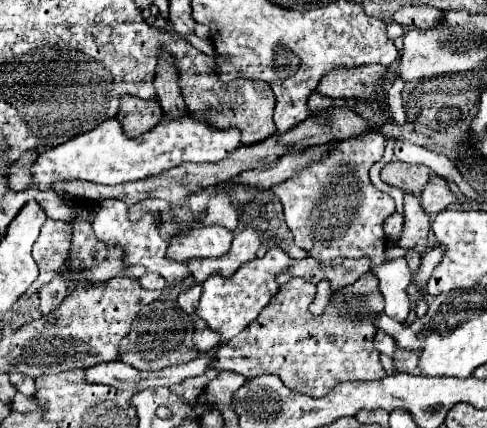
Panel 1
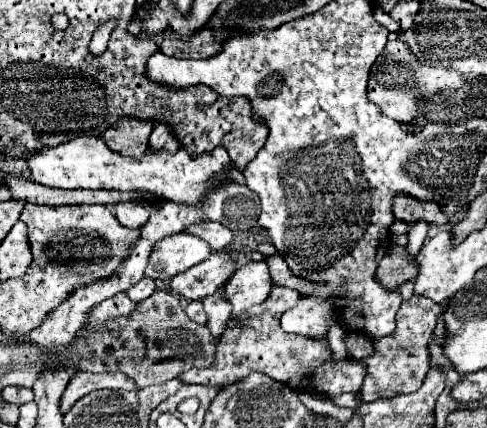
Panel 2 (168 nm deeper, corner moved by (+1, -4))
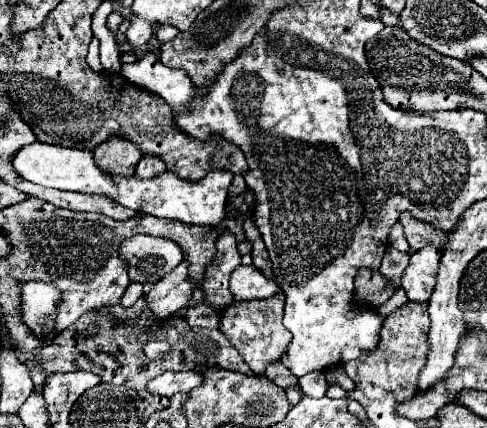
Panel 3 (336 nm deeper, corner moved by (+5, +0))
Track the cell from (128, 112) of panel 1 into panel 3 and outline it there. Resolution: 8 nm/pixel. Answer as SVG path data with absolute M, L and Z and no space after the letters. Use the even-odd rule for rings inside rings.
M111 137L93 151L93 159L103 173L121 179L131 177L135 173L135 167L141 159L141 151L135 147L135 143L127 143L121 137Z

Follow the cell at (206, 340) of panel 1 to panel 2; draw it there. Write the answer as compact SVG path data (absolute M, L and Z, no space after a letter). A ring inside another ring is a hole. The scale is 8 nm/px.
M217 291L215 295L209 295L203 299L205 313L207 313L207 327L215 339L219 339L227 327L227 321L231 317L231 309L227 303L223 303L223 291Z

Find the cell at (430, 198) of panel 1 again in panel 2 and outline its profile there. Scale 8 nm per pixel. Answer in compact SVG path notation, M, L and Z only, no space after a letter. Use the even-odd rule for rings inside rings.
M417 221L411 231L409 231L409 243L407 243L407 251L409 255L417 255L421 251L421 245L427 237L427 231L429 231L429 223L425 221Z

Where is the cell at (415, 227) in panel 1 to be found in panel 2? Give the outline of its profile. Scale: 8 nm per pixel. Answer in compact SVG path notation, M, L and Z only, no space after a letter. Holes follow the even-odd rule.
M391 245L391 253L385 255L377 267L377 277L385 287L399 287L407 279L413 279L419 273L415 257L407 253L405 245Z

